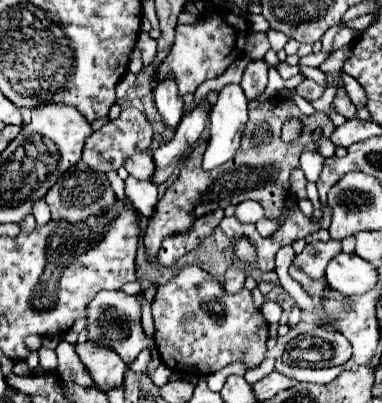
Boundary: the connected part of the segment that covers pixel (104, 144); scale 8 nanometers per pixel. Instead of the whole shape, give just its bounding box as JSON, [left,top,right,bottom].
[82,108,154,172]

